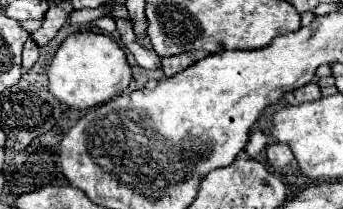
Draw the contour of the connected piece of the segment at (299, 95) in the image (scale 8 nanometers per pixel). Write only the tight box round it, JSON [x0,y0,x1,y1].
[285,83,321,105]

